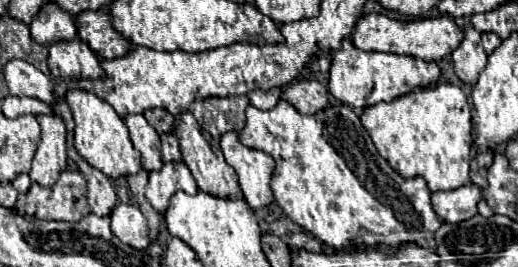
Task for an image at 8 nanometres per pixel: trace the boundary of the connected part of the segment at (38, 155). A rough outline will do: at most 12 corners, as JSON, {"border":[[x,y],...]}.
{"border":[[37,114],[29,178],[51,188],[67,168],[65,124]]}

